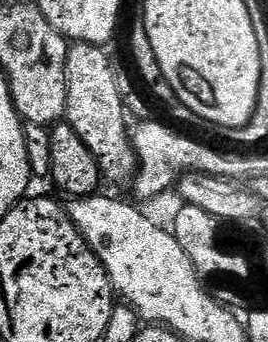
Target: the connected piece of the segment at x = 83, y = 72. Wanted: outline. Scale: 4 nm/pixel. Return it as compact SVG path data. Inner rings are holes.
M73 43L67 53L67 109L65 110L64 122L79 133L83 145L95 153L95 161L101 170L102 180L108 183L121 183L125 178L132 176L135 171L137 155L133 151L130 124L125 124L127 110L124 107L123 97L116 85L115 73L113 72L114 60L109 60L109 55L104 46L95 43Z

